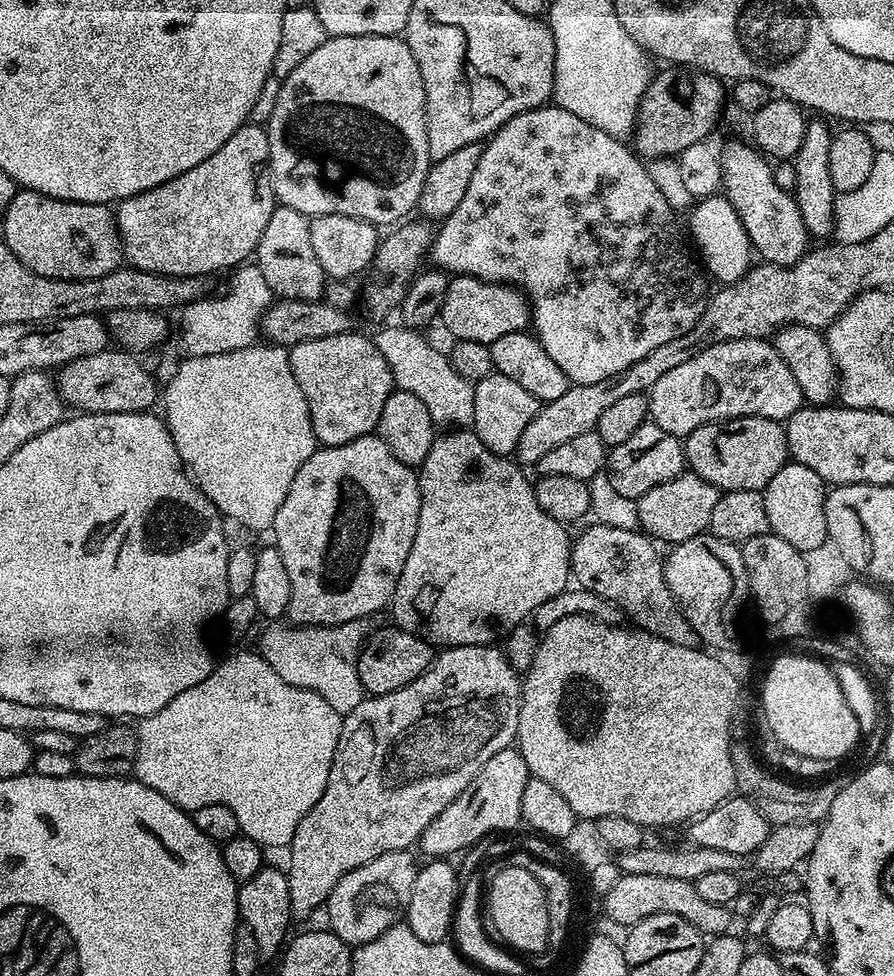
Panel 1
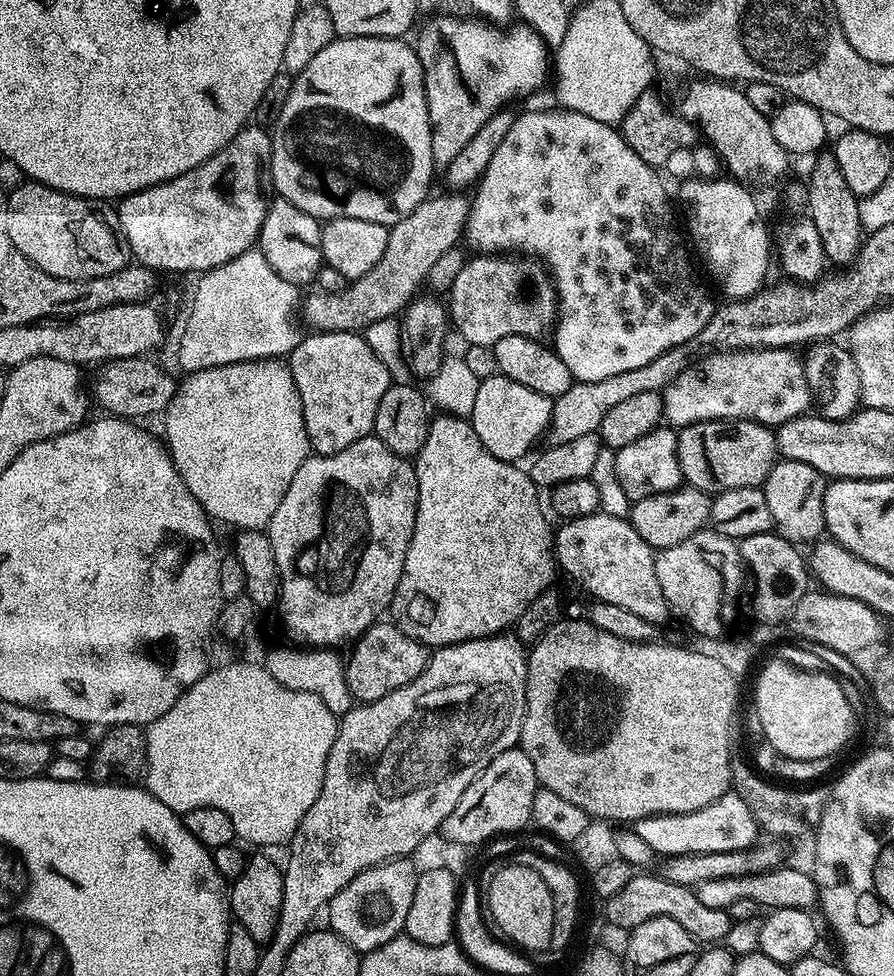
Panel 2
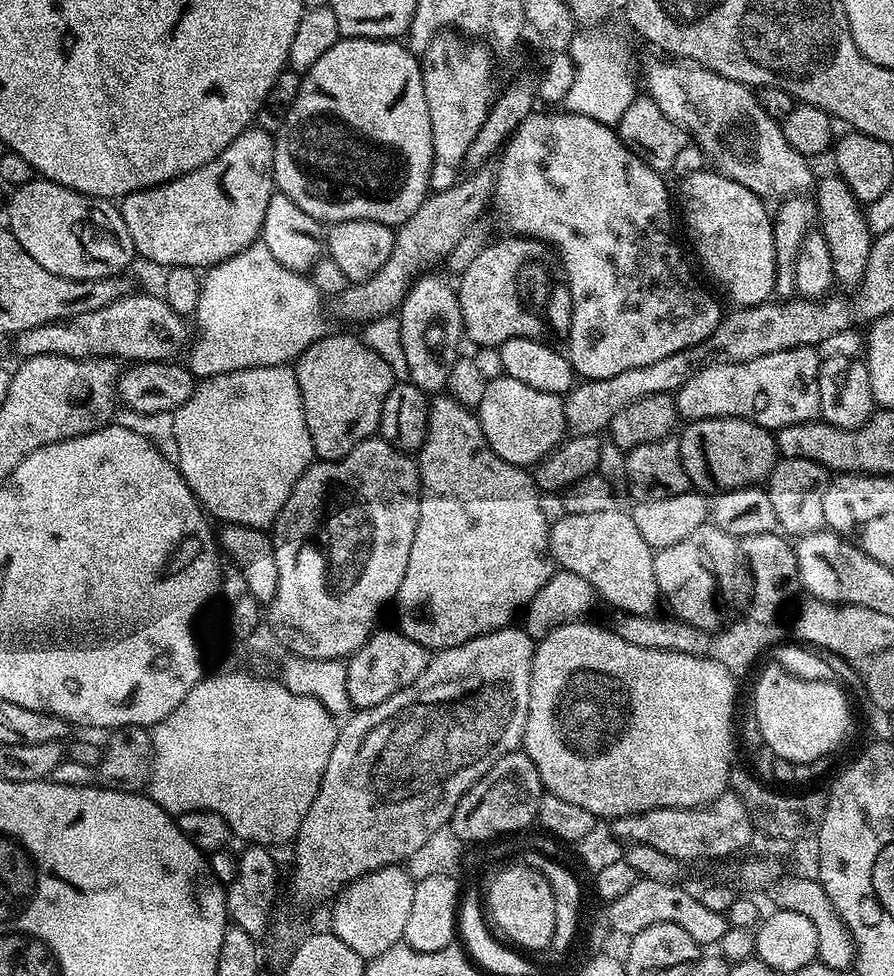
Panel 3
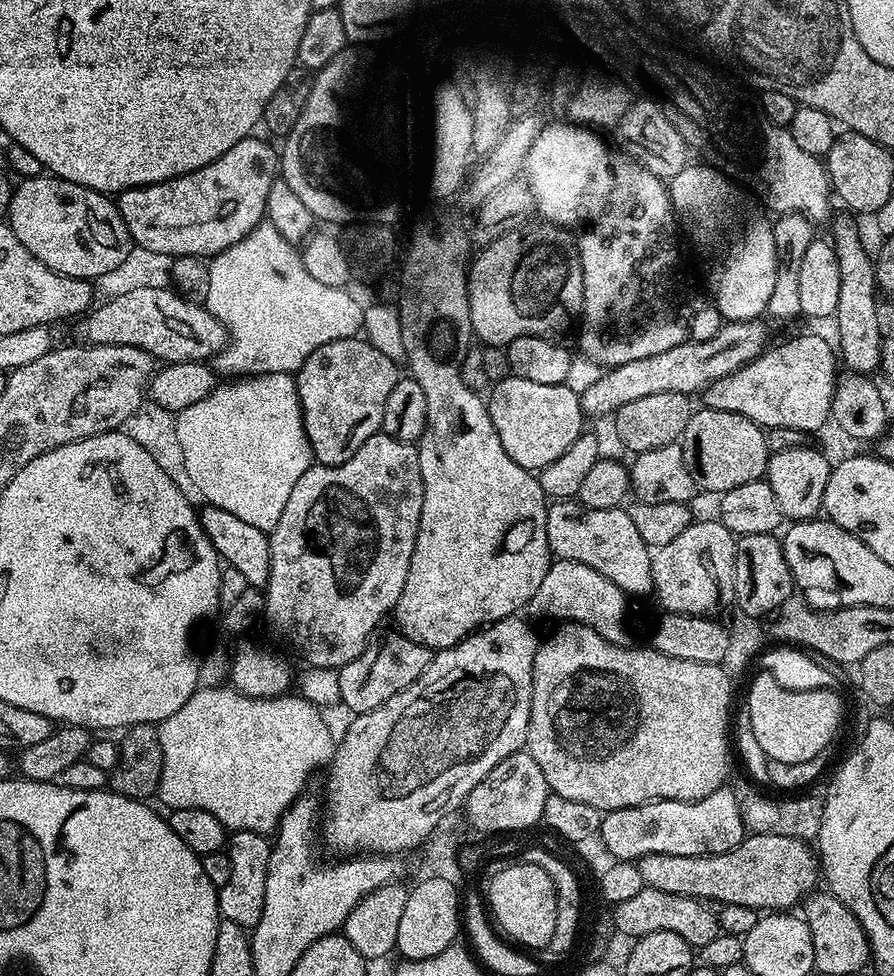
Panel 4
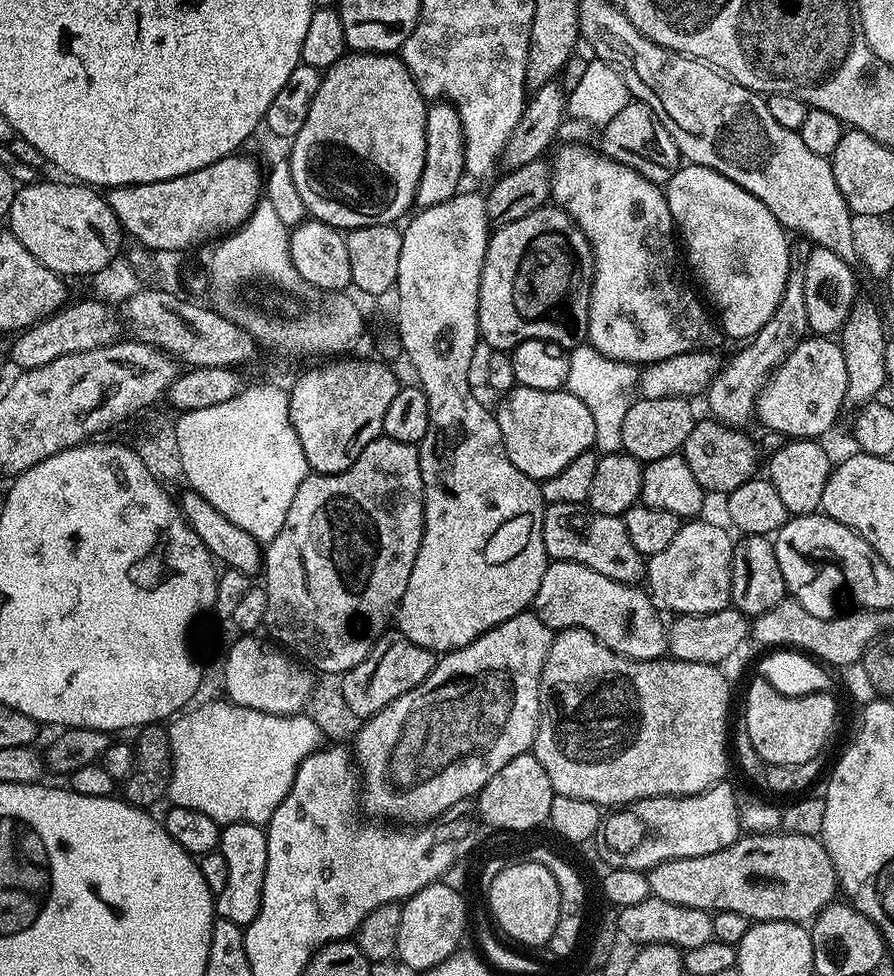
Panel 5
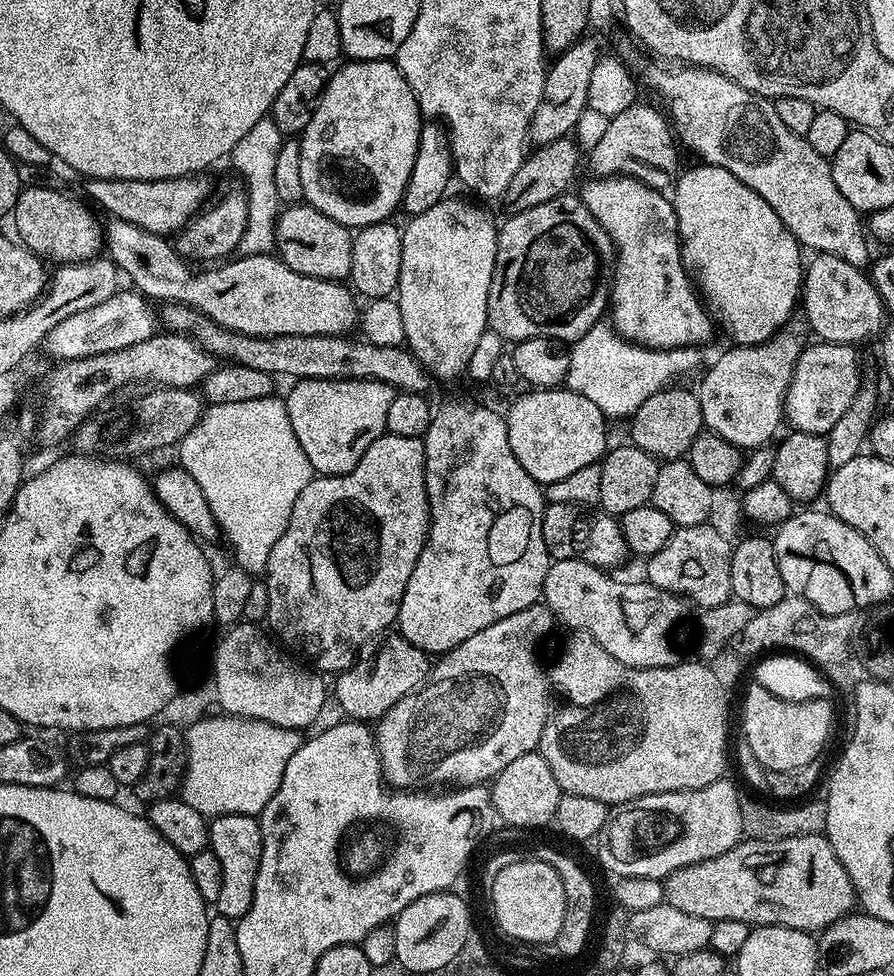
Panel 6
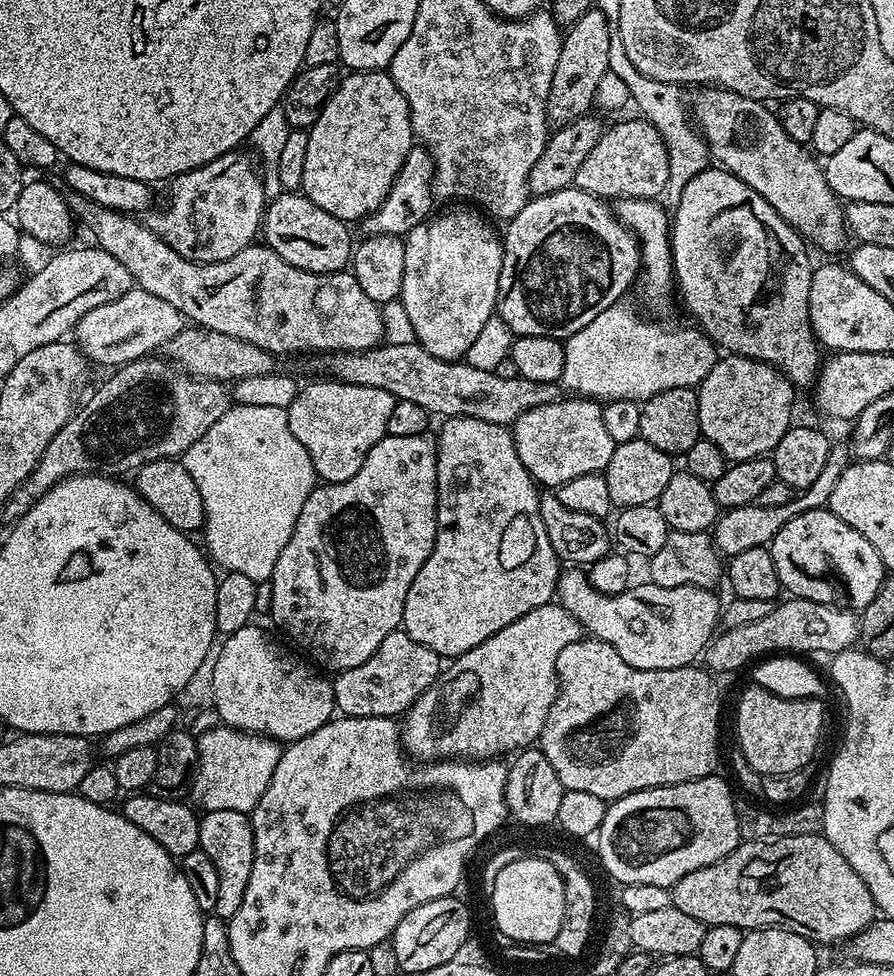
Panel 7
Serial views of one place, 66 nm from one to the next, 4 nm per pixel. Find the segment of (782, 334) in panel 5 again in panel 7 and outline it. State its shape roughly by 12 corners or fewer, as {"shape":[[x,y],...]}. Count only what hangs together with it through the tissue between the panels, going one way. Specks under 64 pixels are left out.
{"shape":[[725,355],[698,386],[700,435],[728,462],[793,427],[792,381]]}

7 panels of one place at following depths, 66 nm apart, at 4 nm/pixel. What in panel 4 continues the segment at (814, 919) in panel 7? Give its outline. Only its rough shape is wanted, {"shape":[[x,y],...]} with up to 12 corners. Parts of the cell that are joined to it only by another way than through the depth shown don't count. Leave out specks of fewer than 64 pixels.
{"shape":[[745,835],[713,856],[646,854],[645,888],[795,909],[817,887],[805,841]]}

